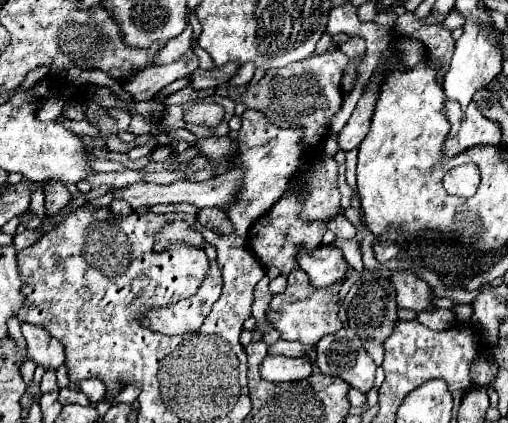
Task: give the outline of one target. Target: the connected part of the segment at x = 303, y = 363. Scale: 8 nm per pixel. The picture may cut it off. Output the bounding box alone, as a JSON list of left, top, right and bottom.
[260,355,312,383]

